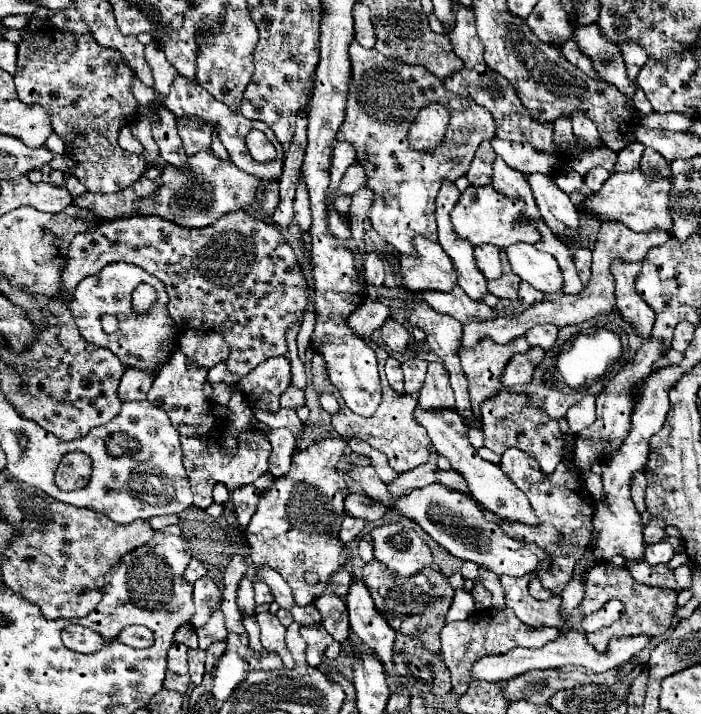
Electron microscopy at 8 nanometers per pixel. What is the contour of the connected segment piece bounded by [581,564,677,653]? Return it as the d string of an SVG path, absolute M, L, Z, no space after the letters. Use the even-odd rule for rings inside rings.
M597 564L585 584L585 598L581 604L583 614L591 614L599 610L605 602L609 600L621 600L625 606L625 616L617 624L602 628L594 633L586 633L587 640L600 653L606 652L609 648L611 638L633 638L633 636L649 636L649 638L659 638L665 636L675 622L675 608L677 608L677 592L669 588L653 588L653 586L643 586L633 580L633 576L625 568L615 568L611 564Z

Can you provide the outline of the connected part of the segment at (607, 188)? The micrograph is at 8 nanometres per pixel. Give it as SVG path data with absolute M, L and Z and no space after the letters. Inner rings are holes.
M641 170L619 172L611 174L611 178L603 184L599 192L589 194L583 200L581 210L587 216L599 218L601 222L623 222L633 232L649 232L655 228L669 230L671 228L671 210L667 208L669 190L671 190L671 178L647 176Z

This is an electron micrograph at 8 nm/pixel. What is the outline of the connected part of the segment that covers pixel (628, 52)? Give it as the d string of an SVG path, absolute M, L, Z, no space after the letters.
M627 42L627 44L621 44L621 50L623 50L623 58L625 58L625 66L627 66L627 74L631 76L631 80L635 80L635 76L639 74L639 68L647 62L647 52L635 44L635 42Z

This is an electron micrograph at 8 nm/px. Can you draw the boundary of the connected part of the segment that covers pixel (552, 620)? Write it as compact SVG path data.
M501 576L499 580L505 590L505 604L515 612L515 616L523 624L527 624L531 628L553 626L559 630L559 634L565 634L565 630L573 628L571 622L561 618L561 610L563 610L561 598L551 598L547 602L539 602L529 596L527 584L529 584L531 576L523 576L523 578Z

